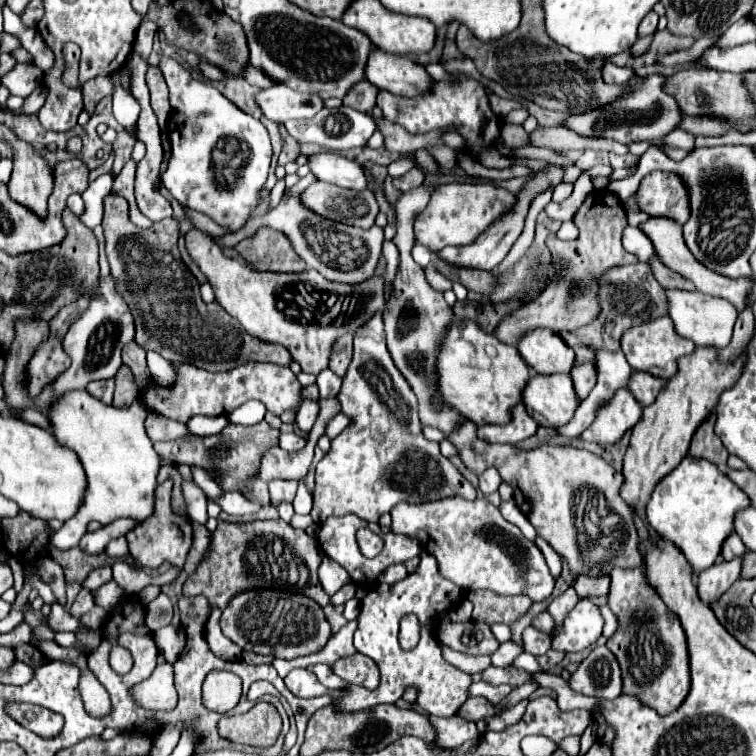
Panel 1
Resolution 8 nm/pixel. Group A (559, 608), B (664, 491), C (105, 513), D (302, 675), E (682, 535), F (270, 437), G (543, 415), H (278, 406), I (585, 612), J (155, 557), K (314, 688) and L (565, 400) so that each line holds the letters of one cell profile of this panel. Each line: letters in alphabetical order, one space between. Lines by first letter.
A
B E
C
D K
F
G L
H
I
J

